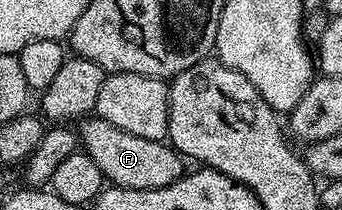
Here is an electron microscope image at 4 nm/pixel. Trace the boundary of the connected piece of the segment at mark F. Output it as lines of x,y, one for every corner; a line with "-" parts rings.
97,117
83,118
76,130
81,150
92,157
96,165
100,165
103,180
115,187
164,189
164,185
172,185
172,181
176,181
184,173
183,156
169,142
160,139
148,141
144,137
136,137
136,133
124,133
124,129
116,129
116,125
108,125
108,121

